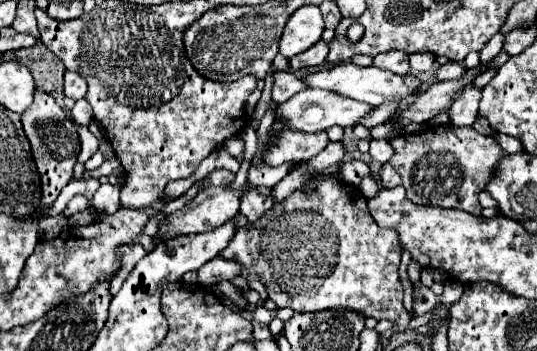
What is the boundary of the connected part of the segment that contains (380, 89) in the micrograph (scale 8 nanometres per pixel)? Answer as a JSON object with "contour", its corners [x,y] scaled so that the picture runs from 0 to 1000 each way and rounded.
{"contour":[[[633,179],[633,185],[622,185],[615,197],[603,197],[603,202],[592,202],[592,208],[581,208],[574,219],[562,225],[570,236],[570,248],[577,254],[607,254],[607,259],[622,259],[637,276],[652,276],[652,282],[663,282],[663,288],[678,288],[685,299],[708,299],[715,288],[734,288],[734,282],[760,282],[767,265],[778,265],[782,254],[782,231],[767,214],[756,214],[756,219],[745,219],[745,214],[734,214],[734,208],[723,208],[715,197],[704,197],[704,191],[667,191],[659,179]]]}

